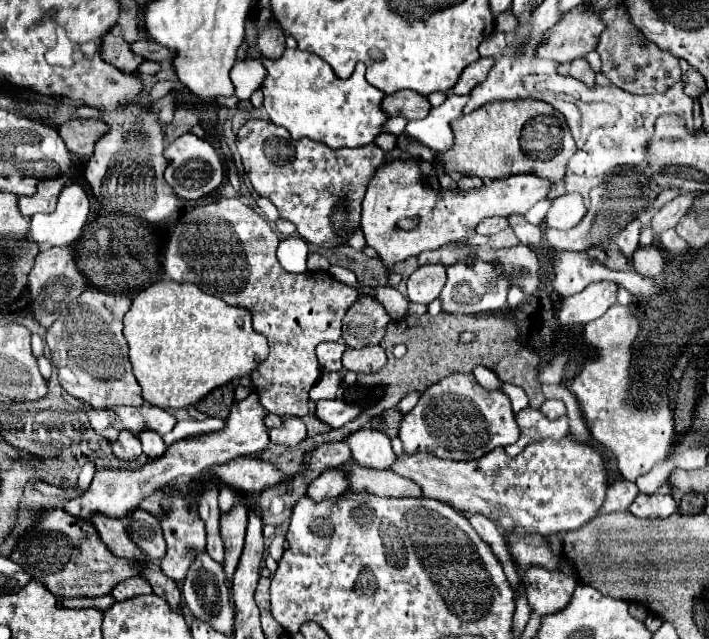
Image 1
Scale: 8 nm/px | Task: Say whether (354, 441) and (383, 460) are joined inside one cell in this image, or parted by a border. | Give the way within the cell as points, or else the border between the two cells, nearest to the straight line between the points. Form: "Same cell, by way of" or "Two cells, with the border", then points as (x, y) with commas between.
Same cell, by way of (369, 445)

